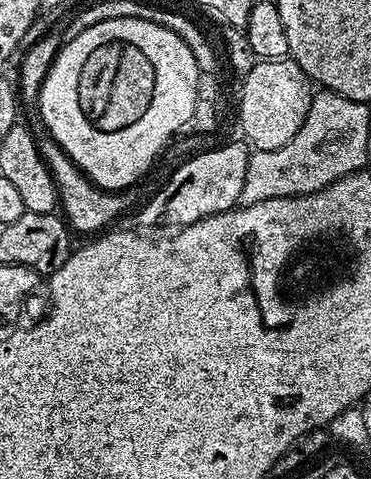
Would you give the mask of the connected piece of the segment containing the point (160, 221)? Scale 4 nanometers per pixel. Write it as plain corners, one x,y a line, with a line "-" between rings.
244,144
241,145
221,145
218,149
209,150
206,148
204,151
198,151
187,163
176,166
172,170
174,173
166,179
165,186
142,207
141,214
137,217
138,223
141,225
173,225
169,227
180,227
195,223
201,217
225,213
234,208
241,198
243,179
247,179
247,163
250,154
250,150

